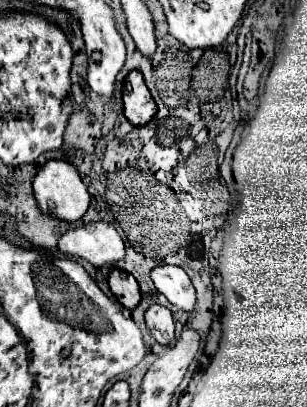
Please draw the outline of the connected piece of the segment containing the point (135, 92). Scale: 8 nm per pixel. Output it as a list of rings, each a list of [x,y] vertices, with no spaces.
[[[132,70],[124,80],[122,90],[122,104],[124,104],[124,116],[134,124],[142,126],[150,122],[156,114],[156,104],[144,84],[144,78],[138,70]]]

